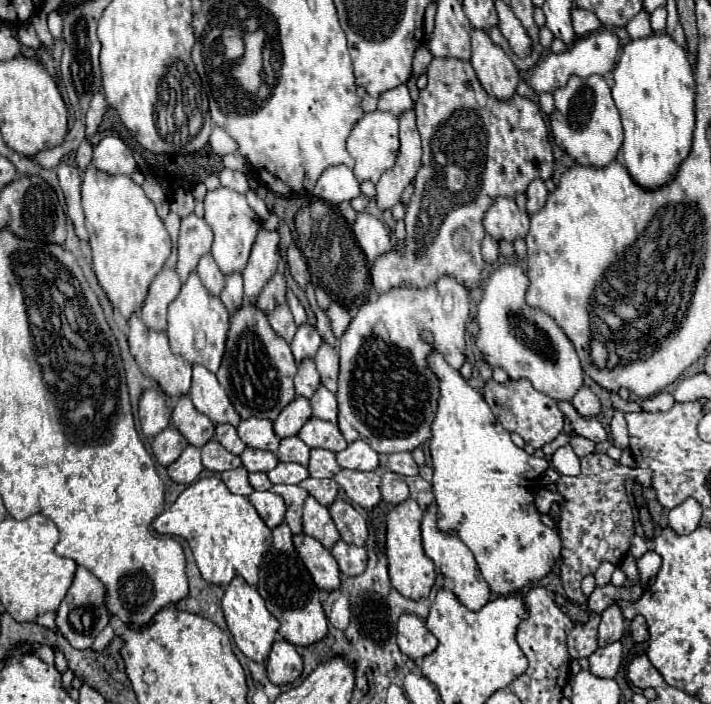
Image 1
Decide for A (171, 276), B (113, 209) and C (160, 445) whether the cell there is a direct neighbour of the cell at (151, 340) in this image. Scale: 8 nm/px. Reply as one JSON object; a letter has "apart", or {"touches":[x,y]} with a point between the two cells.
{"A":{"touches":[148,326]},"B":{"touches":[131,314]},"C":"apart"}

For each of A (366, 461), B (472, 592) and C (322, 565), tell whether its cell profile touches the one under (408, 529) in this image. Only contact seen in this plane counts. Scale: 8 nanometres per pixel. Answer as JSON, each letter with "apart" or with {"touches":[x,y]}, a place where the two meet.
{"A":"apart","B":{"touches":[422,544]},"C":"apart"}

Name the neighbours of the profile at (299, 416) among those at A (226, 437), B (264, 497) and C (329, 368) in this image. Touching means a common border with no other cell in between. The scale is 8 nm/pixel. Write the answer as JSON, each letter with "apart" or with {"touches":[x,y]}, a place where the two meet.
{"A":"apart","B":"apart","C":"apart"}

